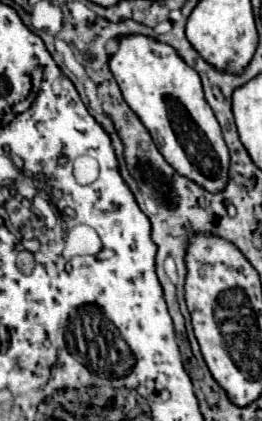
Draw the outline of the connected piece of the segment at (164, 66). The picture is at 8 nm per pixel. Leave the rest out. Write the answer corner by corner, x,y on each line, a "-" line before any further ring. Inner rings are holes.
140,34
120,38
120,48
110,58
110,70
126,104
146,126
166,162
204,190
222,192
228,182
230,154
214,112
204,100
198,72
172,46

